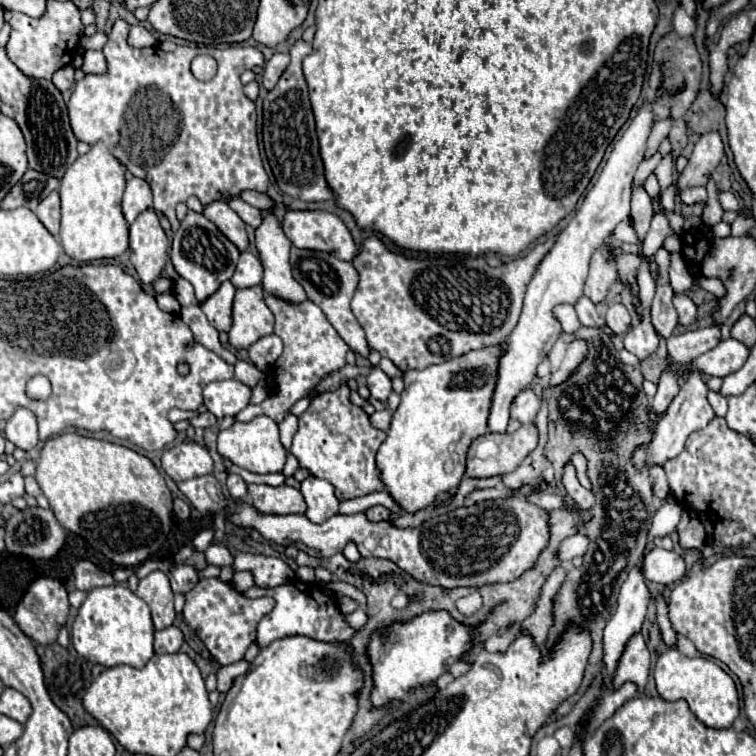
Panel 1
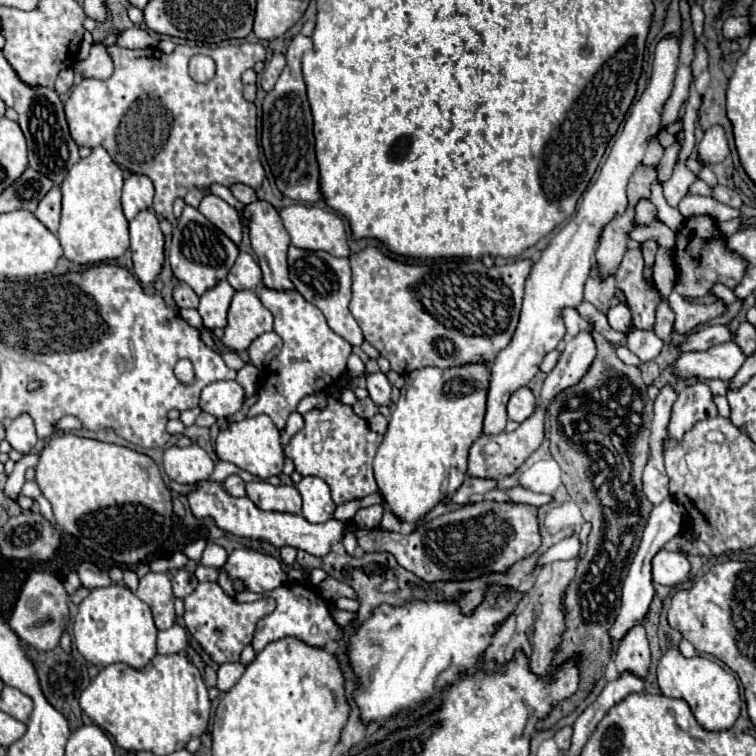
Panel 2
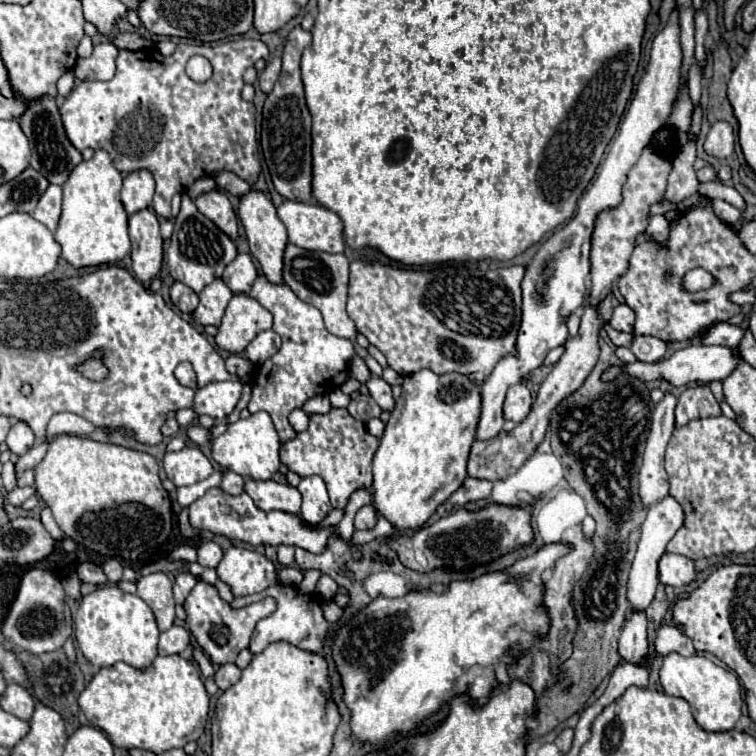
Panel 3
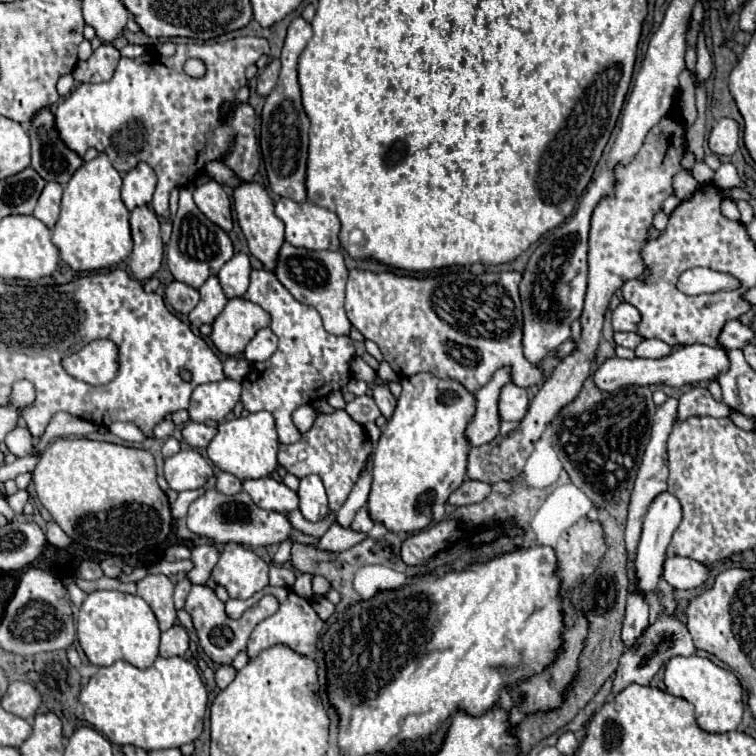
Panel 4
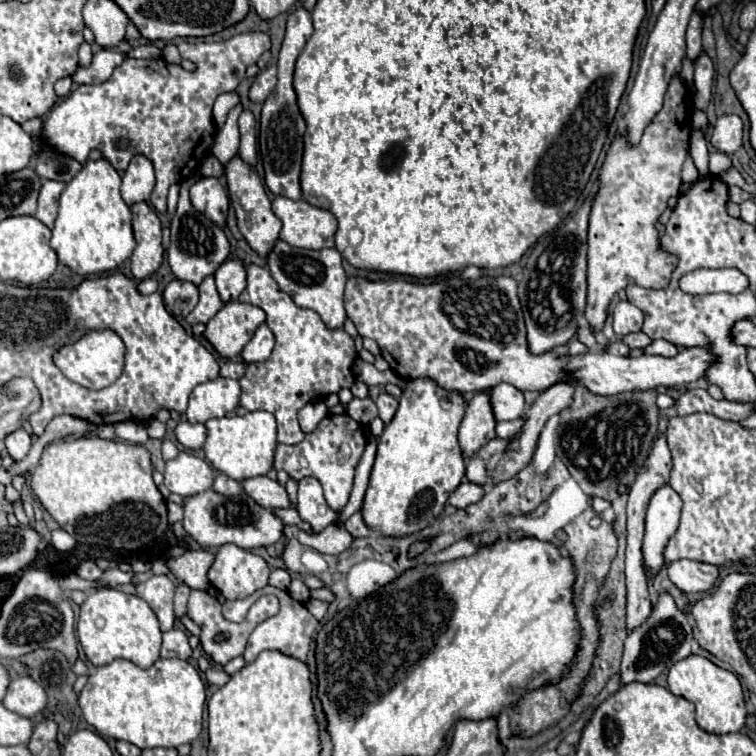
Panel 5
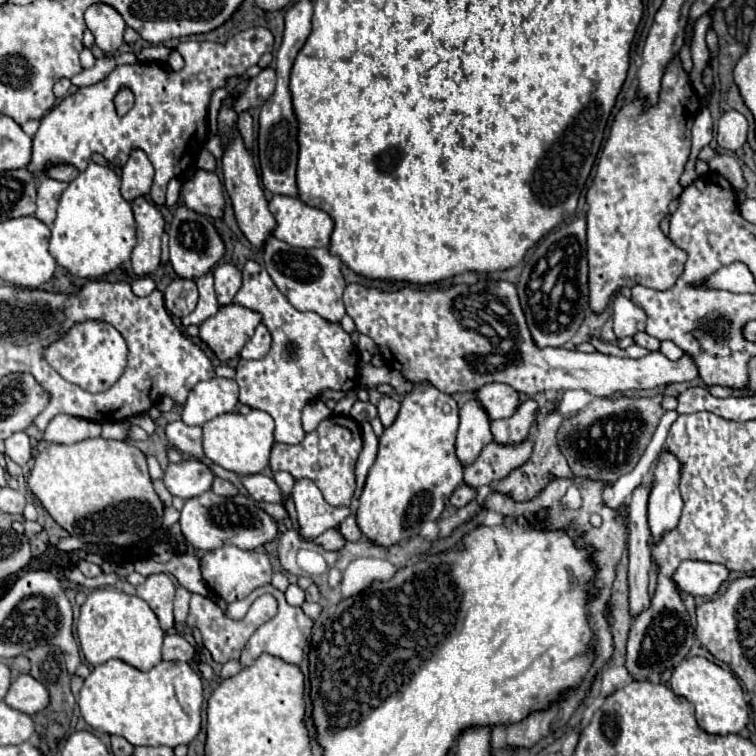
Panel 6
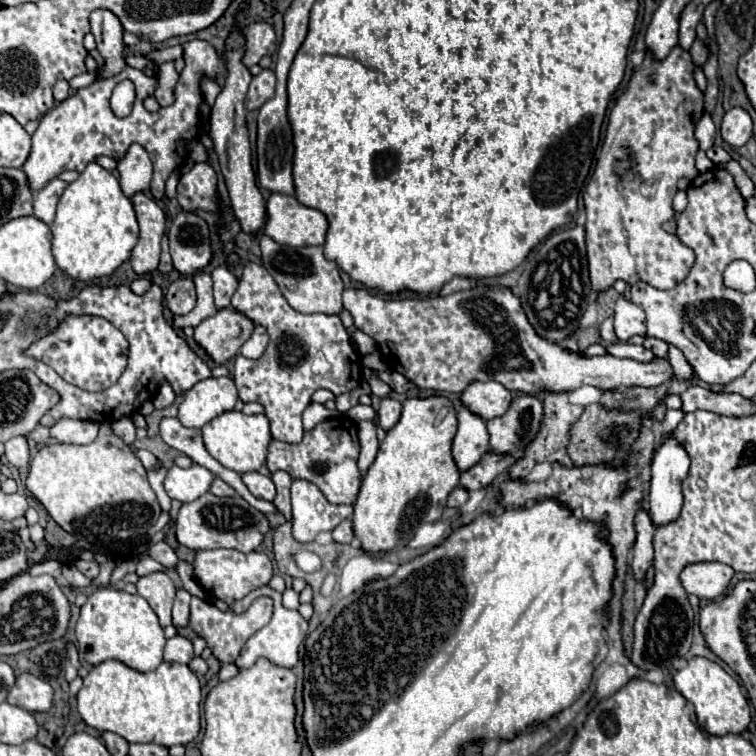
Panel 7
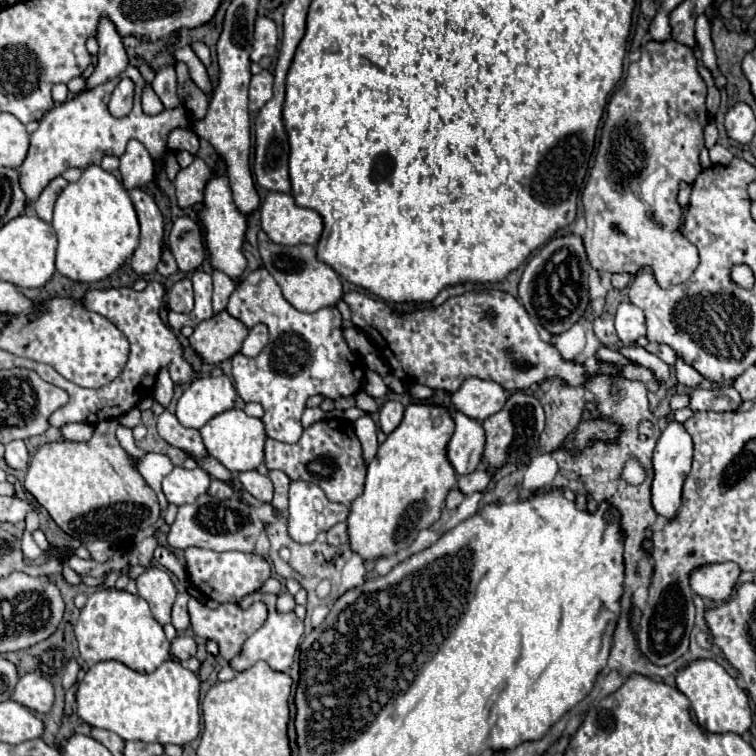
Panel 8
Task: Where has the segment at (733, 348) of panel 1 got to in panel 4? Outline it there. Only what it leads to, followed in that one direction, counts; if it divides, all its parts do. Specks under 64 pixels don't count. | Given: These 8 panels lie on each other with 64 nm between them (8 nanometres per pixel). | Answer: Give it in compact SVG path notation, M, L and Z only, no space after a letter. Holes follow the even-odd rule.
M692 344L692 346L680 346L676 352L664 358L634 358L634 360L622 360L622 358L606 358L602 364L596 366L592 372L594 384L602 392L614 392L618 388L626 386L650 386L650 384L666 384L666 386L686 386L696 382L710 382L714 380L722 370L728 370L730 362L726 358L726 352L712 346Z

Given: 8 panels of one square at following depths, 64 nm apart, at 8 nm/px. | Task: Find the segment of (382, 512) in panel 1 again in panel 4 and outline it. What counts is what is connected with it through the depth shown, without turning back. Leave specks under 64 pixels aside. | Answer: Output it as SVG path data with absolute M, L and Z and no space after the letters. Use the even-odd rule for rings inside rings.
M366 508L358 510L356 516L354 516L354 520L352 520L352 524L350 524L350 528L354 532L364 532L364 534L368 534L372 530L372 526L374 526L374 522L370 522L370 516L366 514Z

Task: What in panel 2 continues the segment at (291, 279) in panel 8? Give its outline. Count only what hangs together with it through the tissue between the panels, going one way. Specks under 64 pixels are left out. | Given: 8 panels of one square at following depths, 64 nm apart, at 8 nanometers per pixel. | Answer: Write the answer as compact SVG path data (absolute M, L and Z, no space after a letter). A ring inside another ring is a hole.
M290 246L288 248L288 270L290 270L290 280L294 284L294 290L298 290L304 296L304 300L308 300L310 304L322 310L328 326L352 346L360 346L364 336L362 336L358 322L352 318L348 310L348 302L350 302L350 262L348 258L336 258L322 250L310 252L310 250L300 250L296 246Z

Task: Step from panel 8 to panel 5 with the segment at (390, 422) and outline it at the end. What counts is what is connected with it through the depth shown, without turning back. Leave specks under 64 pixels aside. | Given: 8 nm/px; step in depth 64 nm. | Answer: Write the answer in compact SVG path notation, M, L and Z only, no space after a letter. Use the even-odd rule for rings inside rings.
M380 394L378 396L378 400L376 400L376 406L378 406L378 410L380 410L380 418L382 418L382 422L388 426L390 424L390 420L394 418L394 414L396 414L396 408L398 408L398 400L394 398L394 396L390 396L390 394Z

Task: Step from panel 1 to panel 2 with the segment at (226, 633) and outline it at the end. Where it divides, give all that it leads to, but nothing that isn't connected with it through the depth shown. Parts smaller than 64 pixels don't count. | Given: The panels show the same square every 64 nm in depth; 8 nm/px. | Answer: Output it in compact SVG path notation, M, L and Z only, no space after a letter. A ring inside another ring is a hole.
M200 582L198 588L184 598L184 608L184 622L188 632L200 642L200 646L206 650L206 654L210 654L210 658L216 664L224 664L238 662L242 648L252 642L258 620L262 616L272 614L276 602L274 598L262 598L252 604L238 604L232 598L228 598L216 582Z

